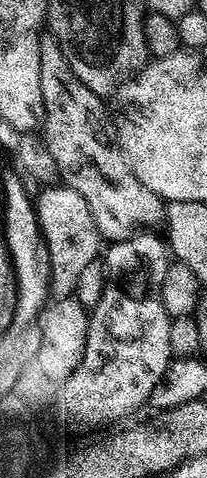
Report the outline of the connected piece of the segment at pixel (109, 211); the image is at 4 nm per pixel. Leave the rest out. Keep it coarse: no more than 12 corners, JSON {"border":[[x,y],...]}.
{"border":[[40,39],[42,140],[101,238],[163,222],[109,106]]}

